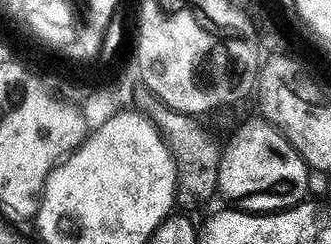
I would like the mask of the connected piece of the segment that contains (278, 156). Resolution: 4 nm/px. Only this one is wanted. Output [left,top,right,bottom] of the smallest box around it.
[219,116,311,214]

